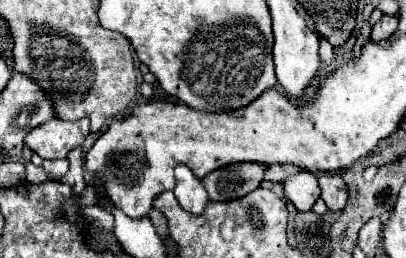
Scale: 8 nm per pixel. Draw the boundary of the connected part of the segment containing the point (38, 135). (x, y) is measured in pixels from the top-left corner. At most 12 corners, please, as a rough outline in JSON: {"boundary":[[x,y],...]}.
{"boundary":[[56,117],[24,143],[42,159],[64,159],[90,133],[88,119]]}

